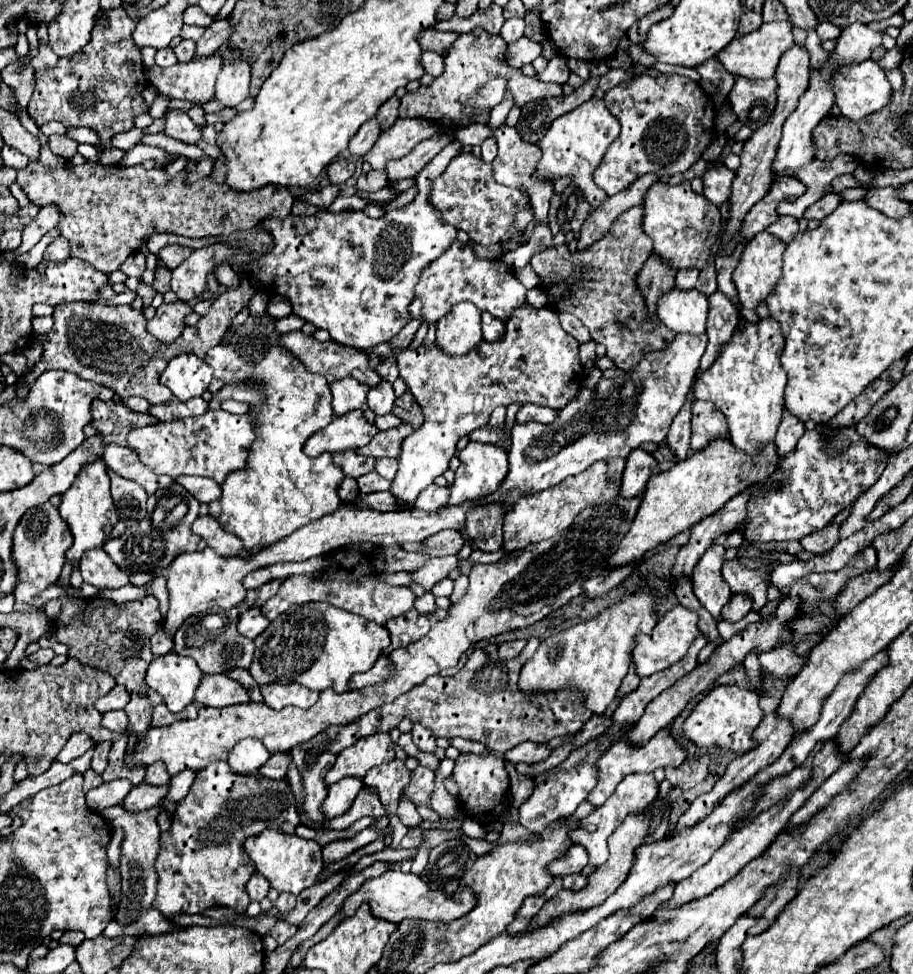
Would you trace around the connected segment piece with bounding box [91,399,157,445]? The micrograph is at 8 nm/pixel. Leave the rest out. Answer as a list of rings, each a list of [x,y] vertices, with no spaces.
[[[95,399],[91,405],[91,411],[93,411],[93,425],[103,435],[105,445],[109,445],[109,443],[127,445],[127,441],[125,441],[127,433],[123,433],[123,427],[135,429],[135,427],[145,427],[145,425],[157,423],[157,419],[153,419],[149,413],[131,411],[121,401],[105,403],[105,401]]]

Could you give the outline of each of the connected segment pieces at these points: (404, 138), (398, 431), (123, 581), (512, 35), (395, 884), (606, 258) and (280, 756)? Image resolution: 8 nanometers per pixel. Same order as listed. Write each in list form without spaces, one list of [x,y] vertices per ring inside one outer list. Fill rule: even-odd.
[[[397,119],[393,127],[383,131],[363,159],[377,171],[385,171],[385,165],[393,159],[405,157],[417,143],[437,133],[437,125],[427,119]]]
[[[403,423],[395,429],[389,429],[389,431],[379,431],[371,441],[369,445],[361,447],[357,453],[365,453],[365,455],[371,455],[375,459],[379,457],[393,457],[397,459],[399,453],[401,453],[401,445],[405,441],[405,437],[409,437],[413,433],[413,427],[409,423]]]
[[[103,549],[85,551],[79,569],[85,583],[101,589],[119,589],[131,583],[129,577],[111,561],[111,557]]]
[[[507,19],[503,29],[501,29],[501,37],[505,41],[517,41],[523,37],[523,31],[525,31],[525,21],[523,19]]]
[[[387,871],[385,875],[367,879],[359,887],[359,891],[355,891],[353,895],[349,895],[349,899],[345,899],[345,903],[341,905],[341,911],[337,911],[337,913],[341,915],[341,919],[351,917],[361,903],[369,903],[371,905],[371,913],[375,917],[391,921],[391,923],[401,923],[403,919],[427,919],[427,921],[451,923],[451,921],[463,917],[463,915],[467,915],[475,907],[475,897],[473,897],[473,891],[467,887],[467,905],[465,905],[465,903],[459,903],[459,901],[453,901],[453,899],[445,897],[443,891],[431,891],[413,873]]]
[[[643,205],[619,215],[611,233],[585,251],[569,253],[567,245],[557,245],[531,259],[531,267],[549,291],[549,307],[579,317],[595,343],[607,347],[607,357],[621,371],[631,371],[647,353],[663,351],[675,337],[665,325],[655,325],[647,319],[643,295],[635,285],[637,271],[653,251],[653,243],[649,243],[649,237],[641,231],[643,215]],[[617,321],[623,321],[625,327],[619,327]]]
[[[273,753],[259,773],[269,779],[285,779],[291,763],[293,763],[291,753]]]

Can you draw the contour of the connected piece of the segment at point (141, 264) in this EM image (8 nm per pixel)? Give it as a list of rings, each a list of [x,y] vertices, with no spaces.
[[[133,253],[127,257],[127,261],[119,267],[125,275],[129,277],[141,277],[145,271],[145,255],[143,253]]]

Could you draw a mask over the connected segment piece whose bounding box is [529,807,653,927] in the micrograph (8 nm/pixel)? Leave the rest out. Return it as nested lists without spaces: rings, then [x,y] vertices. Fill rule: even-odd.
[[[653,807],[651,811],[643,811],[639,815],[629,815],[629,819],[625,819],[625,823],[621,823],[615,833],[609,837],[609,859],[607,863],[603,863],[601,867],[597,867],[591,875],[589,875],[589,883],[587,887],[583,887],[581,891],[577,893],[571,893],[571,891],[559,891],[559,895],[555,895],[551,899],[551,903],[547,903],[539,915],[531,921],[529,927],[537,927],[537,925],[543,925],[543,923],[549,923],[549,919],[555,919],[557,915],[561,915],[561,911],[583,911],[583,909],[591,909],[595,905],[601,905],[625,879],[627,879],[627,873],[629,873],[629,867],[631,867],[631,861],[633,861],[633,849],[641,845],[643,837],[647,835],[647,829],[649,829],[649,819],[651,819],[651,813],[653,813]]]

